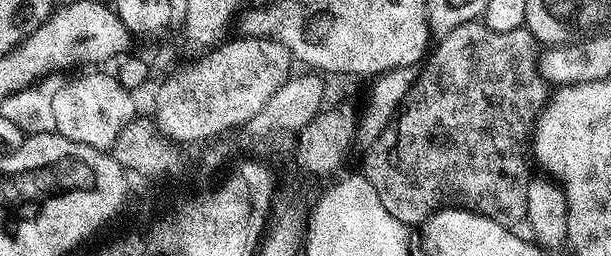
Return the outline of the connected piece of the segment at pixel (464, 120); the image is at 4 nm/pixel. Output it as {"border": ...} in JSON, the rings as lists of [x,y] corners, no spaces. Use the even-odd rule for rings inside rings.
{"border":[[[473,22],[450,30],[445,36],[439,37],[435,44],[431,51],[427,53],[422,67],[417,71],[416,81],[410,86],[406,98],[400,103],[394,122],[389,124],[387,130],[367,149],[368,157],[364,160],[362,174],[368,179],[370,186],[374,186],[378,198],[382,198],[382,206],[386,206],[389,214],[405,226],[423,225],[425,220],[431,218],[435,212],[443,211],[444,208],[461,208],[466,212],[476,212],[477,215],[485,216],[498,224],[516,226],[512,224],[521,223],[524,220],[526,190],[530,183],[528,170],[524,166],[526,141],[529,139],[530,129],[536,123],[536,117],[539,116],[550,95],[544,81],[536,75],[538,42],[533,38],[532,33],[523,26],[509,32],[494,32],[485,27],[482,22]]]}

